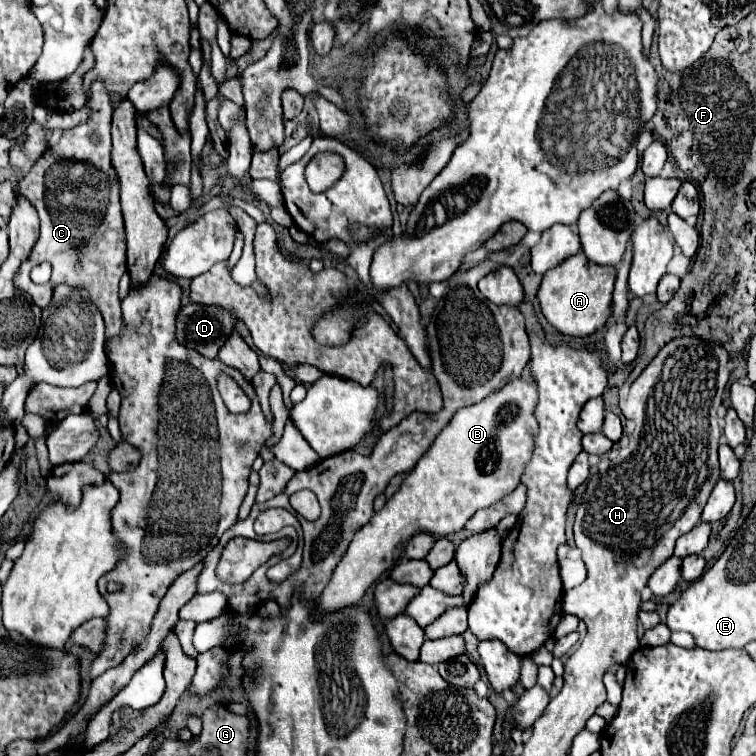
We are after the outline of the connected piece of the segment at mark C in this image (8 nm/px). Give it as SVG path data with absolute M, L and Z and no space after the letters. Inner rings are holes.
M93 82L89 88L87 108L91 110L91 118L71 130L63 130L57 146L51 150L53 158L39 158L19 184L19 192L27 196L39 212L41 232L29 258L19 266L17 274L13 274L13 286L31 296L33 304L39 308L49 304L55 284L85 288L103 314L107 338L113 338L123 330L117 286L119 278L125 274L127 254L119 206L119 178L111 166L111 100L103 82ZM91 132L99 132L99 144L89 140ZM85 162L89 162L93 170L79 170ZM39 262L53 266L51 282L43 286L33 284L29 278L31 268Z

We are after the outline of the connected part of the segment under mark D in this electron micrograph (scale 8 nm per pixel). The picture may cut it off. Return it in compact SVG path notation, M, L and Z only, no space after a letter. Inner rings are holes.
M187 304L177 312L175 338L205 358L217 358L225 338L235 330L235 322L235 314L229 314L221 306Z

